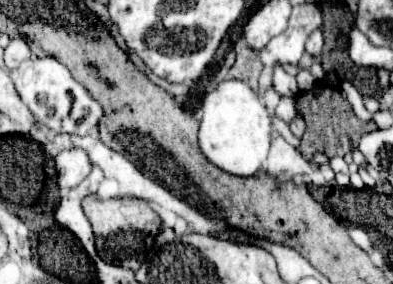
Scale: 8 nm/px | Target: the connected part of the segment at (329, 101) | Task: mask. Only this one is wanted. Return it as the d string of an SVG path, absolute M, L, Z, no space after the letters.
M315 82L315 86L297 96L297 114L305 120L307 128L301 138L301 152L309 158L313 152L325 152L327 156L345 156L353 148L357 148L357 140L375 128L373 120L361 122L349 102L341 96L341 92L327 82Z

